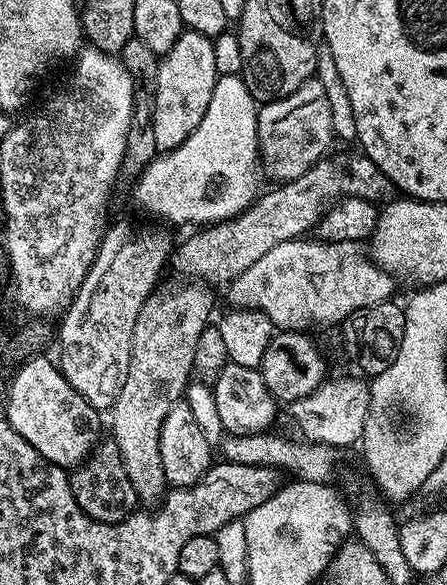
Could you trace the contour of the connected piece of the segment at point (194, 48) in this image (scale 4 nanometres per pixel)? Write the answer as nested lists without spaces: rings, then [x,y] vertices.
[[[184,29],[177,44],[173,44],[173,48],[169,48],[169,52],[160,57],[153,95],[153,140],[156,151],[166,152],[189,140],[193,128],[197,128],[197,124],[201,124],[201,119],[205,117],[205,108],[209,108],[215,80],[220,75],[214,46],[214,41],[201,32]]]

